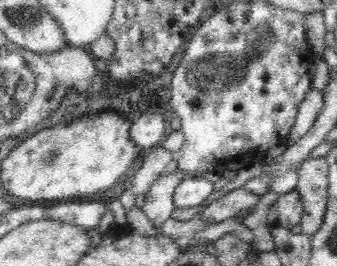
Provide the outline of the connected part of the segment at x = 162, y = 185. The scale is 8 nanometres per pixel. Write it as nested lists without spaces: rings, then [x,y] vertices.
[[[175,170],[168,174],[161,173],[147,190],[142,210],[153,222],[155,228],[161,228],[163,223],[171,217],[171,212],[175,209],[173,193],[175,193],[177,185],[186,178],[185,172],[181,172],[181,170]]]

